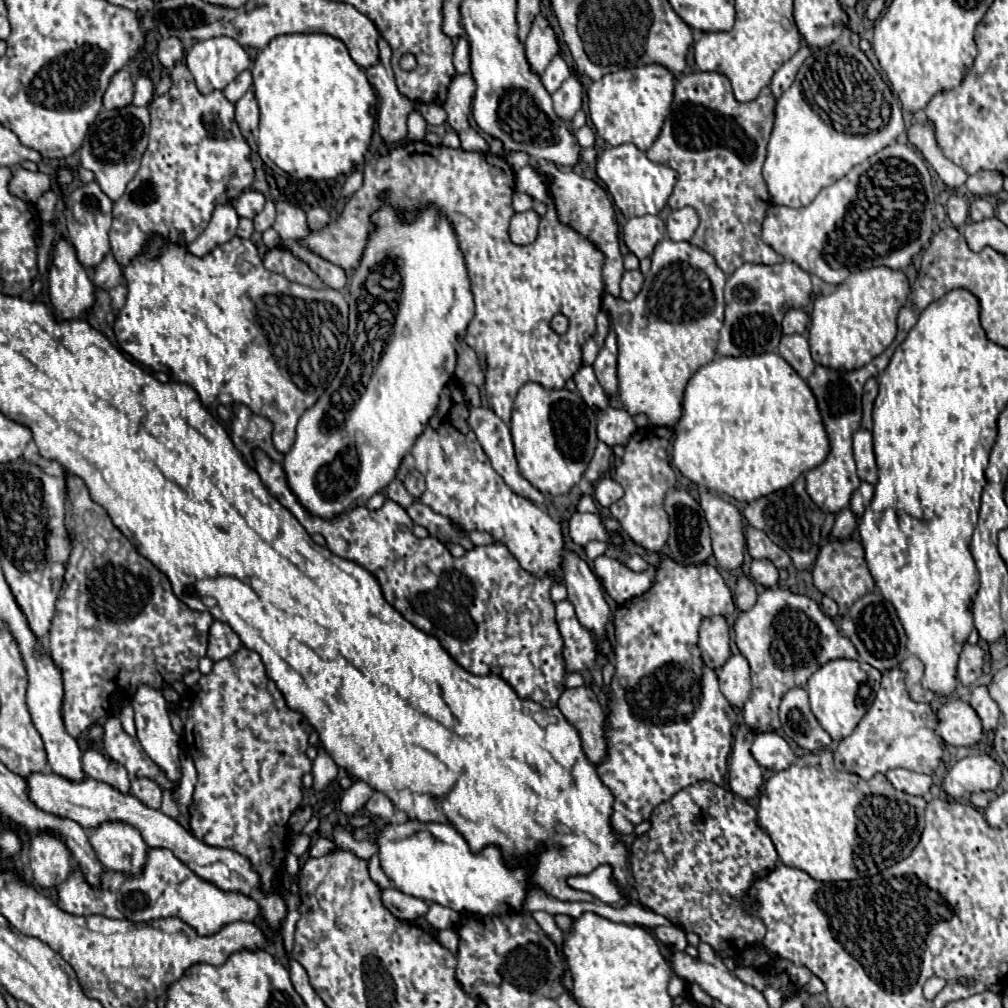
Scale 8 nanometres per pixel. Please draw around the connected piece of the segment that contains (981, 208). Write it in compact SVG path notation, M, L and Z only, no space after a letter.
M976 198L976 200L970 204L970 218L972 218L974 222L982 222L982 220L988 220L988 218L994 218L994 216L996 216L996 212L994 212L994 208L992 208L986 200Z

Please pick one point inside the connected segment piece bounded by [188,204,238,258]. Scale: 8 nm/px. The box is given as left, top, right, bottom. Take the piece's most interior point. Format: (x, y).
(222, 227)

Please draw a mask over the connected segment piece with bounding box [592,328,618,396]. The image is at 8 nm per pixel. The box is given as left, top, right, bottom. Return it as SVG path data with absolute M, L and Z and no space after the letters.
M610 328L608 336L606 336L606 344L600 350L600 356L596 358L596 362L592 364L598 382L602 384L602 388L606 390L606 394L616 394L618 390L618 378L616 378L616 356L618 356L618 348L616 348L616 334L614 328Z

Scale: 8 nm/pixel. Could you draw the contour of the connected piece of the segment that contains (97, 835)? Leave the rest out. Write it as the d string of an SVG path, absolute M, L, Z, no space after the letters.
M106 822L90 832L90 844L98 860L110 870L138 876L148 858L148 846L140 832L124 822Z

